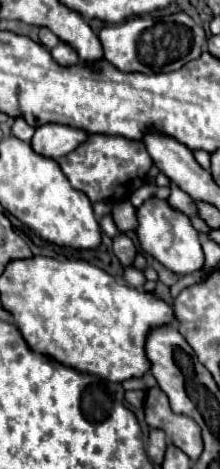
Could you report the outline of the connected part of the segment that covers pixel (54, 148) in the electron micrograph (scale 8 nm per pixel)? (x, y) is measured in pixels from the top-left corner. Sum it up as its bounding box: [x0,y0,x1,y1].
[31,124,89,160]

